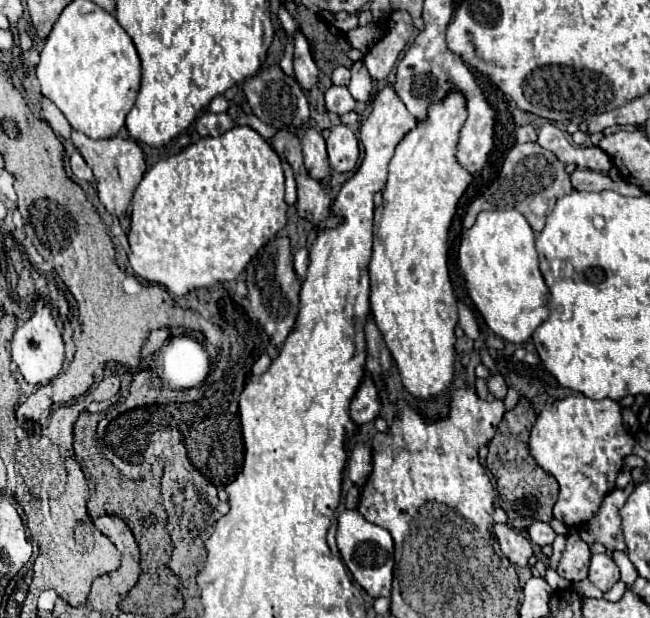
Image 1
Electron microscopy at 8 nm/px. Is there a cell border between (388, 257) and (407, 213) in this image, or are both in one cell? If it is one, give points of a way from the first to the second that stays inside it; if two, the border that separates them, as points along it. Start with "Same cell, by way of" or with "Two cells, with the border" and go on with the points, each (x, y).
Same cell, by way of (390, 252)

